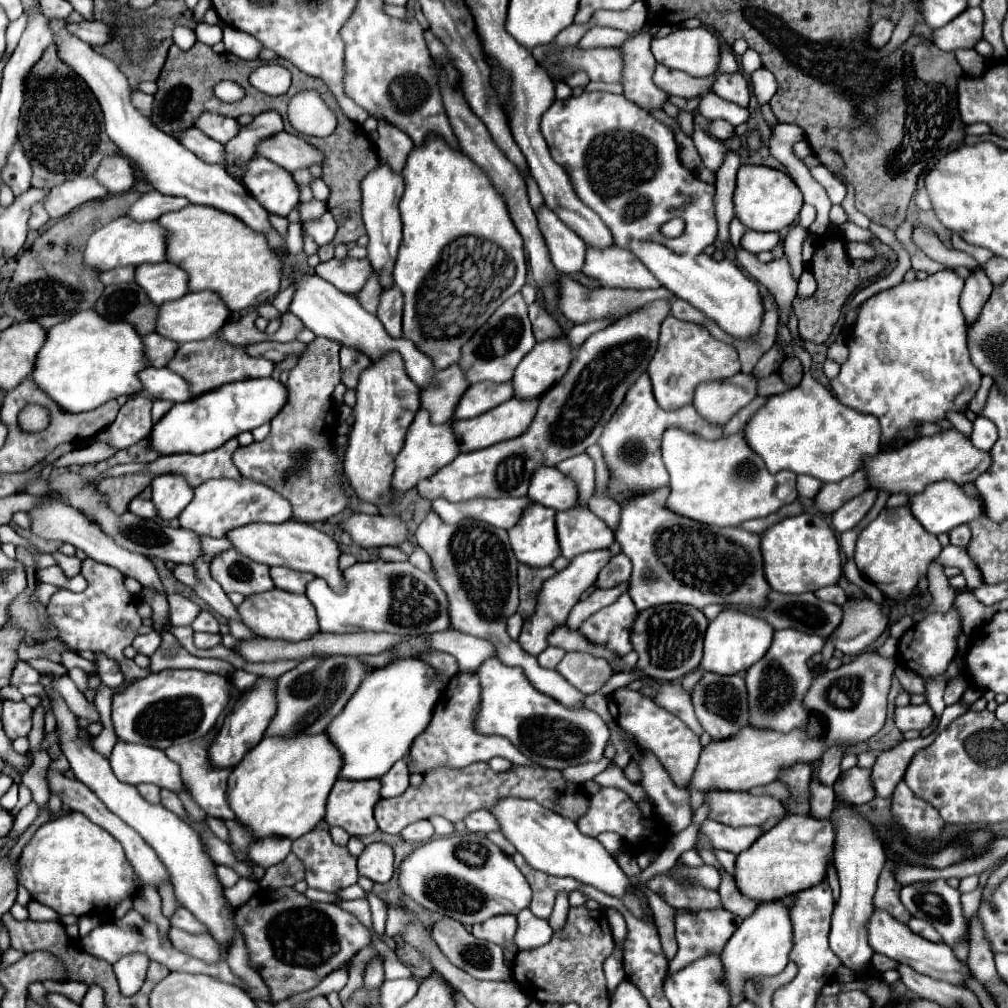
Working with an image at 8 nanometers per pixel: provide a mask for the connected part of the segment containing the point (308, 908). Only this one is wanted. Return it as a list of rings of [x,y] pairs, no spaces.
[[[294,887],[260,889],[236,909],[236,923],[246,937],[250,963],[254,963],[254,969],[266,979],[274,1003],[310,991],[328,973],[346,967],[346,963],[372,941],[372,931],[352,913],[334,903],[312,901]]]

